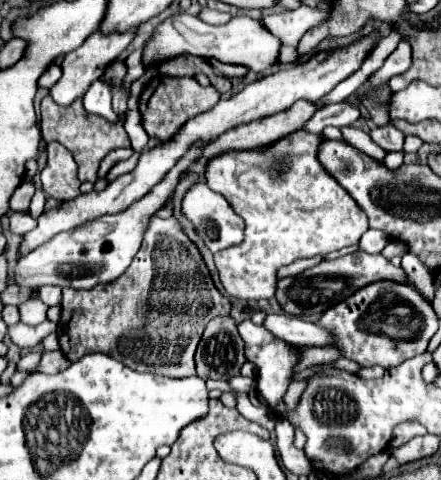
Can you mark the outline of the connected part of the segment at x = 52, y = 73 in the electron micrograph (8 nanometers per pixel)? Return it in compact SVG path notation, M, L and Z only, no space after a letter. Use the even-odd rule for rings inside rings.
M51 64L51 66L43 72L43 76L39 78L39 86L41 86L41 88L51 88L59 78L61 78L61 68L59 68L59 64Z

